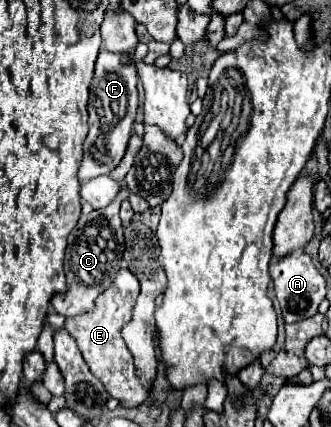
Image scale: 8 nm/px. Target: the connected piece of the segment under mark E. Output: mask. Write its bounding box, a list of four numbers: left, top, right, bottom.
[65,269,149,409]

